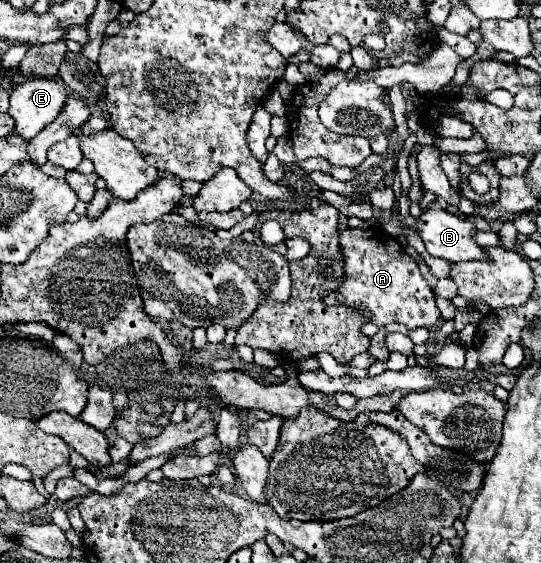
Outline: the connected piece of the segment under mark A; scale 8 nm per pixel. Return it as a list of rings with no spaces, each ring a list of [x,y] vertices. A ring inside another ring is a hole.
[[[346,228],[340,232],[340,248],[344,254],[344,282],[338,288],[338,294],[324,298],[328,306],[348,304],[358,310],[368,310],[372,314],[370,320],[378,326],[392,322],[406,324],[410,330],[418,326],[434,326],[434,322],[440,318],[434,292],[420,276],[418,264],[404,252],[394,236],[386,234],[380,228]]]

